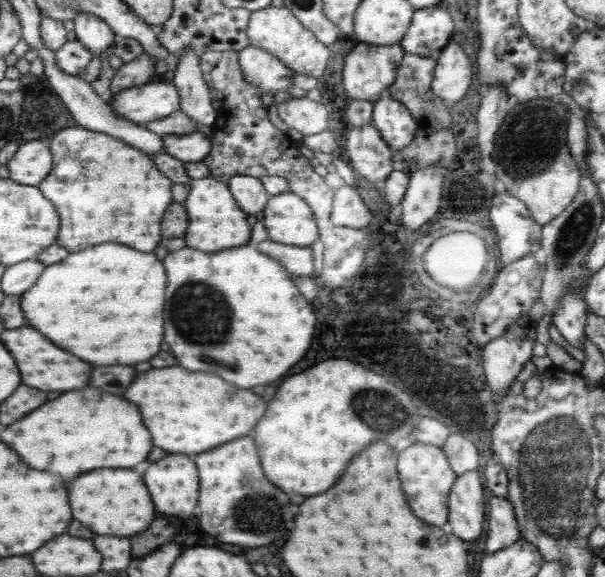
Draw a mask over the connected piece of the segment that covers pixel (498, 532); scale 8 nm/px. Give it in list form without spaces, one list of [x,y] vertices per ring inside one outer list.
[[[497,496],[490,497],[486,553],[498,552],[511,547],[521,538],[521,532],[510,501]]]

